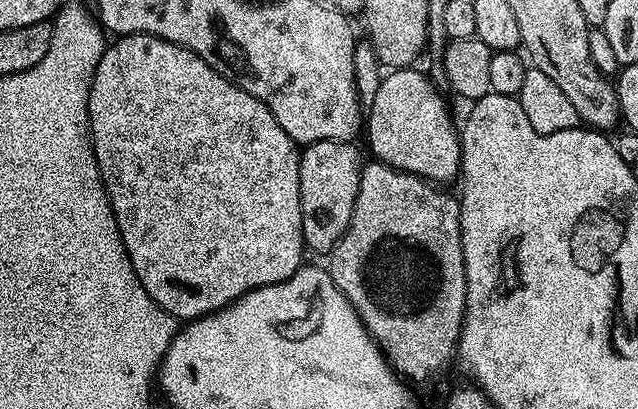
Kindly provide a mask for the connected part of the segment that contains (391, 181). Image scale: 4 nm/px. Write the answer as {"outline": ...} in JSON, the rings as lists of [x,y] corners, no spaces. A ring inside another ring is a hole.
{"outline":[[[368,160],[361,171],[353,219],[329,254],[335,286],[349,299],[361,323],[379,345],[387,362],[408,382],[427,381],[456,356],[467,310],[467,268],[461,243],[458,196],[412,173]]]}

